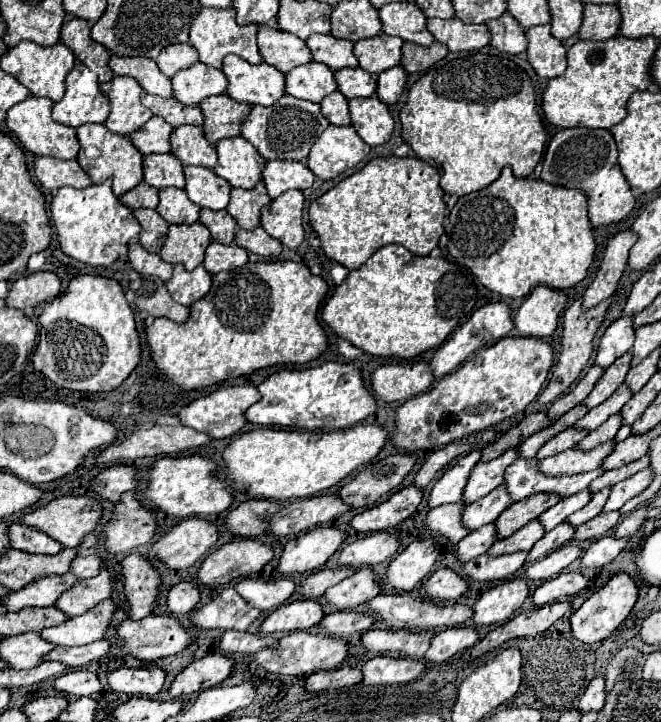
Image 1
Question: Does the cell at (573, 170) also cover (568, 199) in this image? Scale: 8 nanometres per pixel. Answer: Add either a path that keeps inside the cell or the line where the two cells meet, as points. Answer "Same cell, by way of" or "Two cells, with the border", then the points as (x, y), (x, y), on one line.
Two cells, with the border (540, 179), (556, 186), (578, 189), (584, 192), (587, 198), (588, 218), (593, 229), (596, 230)

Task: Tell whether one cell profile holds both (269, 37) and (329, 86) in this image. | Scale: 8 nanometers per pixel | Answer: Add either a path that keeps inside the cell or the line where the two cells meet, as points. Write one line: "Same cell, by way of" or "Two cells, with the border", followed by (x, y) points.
Two cells, with the border (285, 75), (288, 72), (290, 72), (290, 70), (293, 70), (298, 66), (308, 64), (308, 62), (312, 61)

